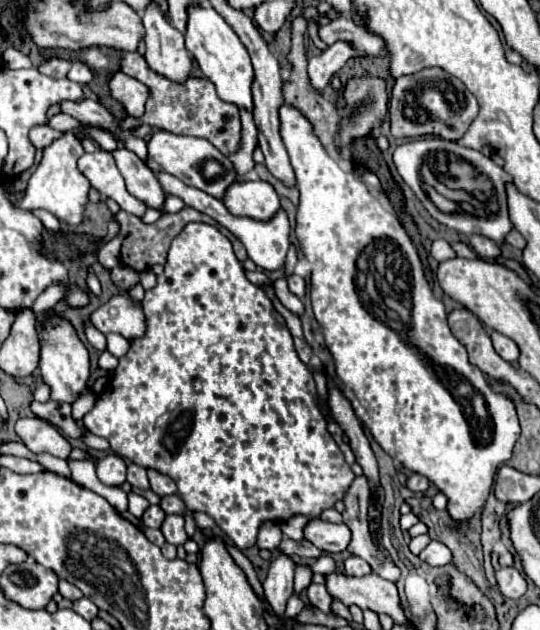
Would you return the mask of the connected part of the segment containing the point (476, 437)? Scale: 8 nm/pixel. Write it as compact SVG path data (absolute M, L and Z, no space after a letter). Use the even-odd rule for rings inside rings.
M282 103L278 115L282 117L280 137L288 149L296 173L296 187L300 191L296 237L312 265L310 299L314 317L320 323L326 345L334 355L336 375L342 383L340 389L352 403L356 417L370 429L380 447L390 457L400 459L406 469L424 475L438 487L440 493L448 497L446 511L454 525L466 523L484 509L494 475L498 467L510 459L512 447L520 435L514 401L510 405L504 395L494 393L482 371L468 363L464 345L450 333L442 301L432 295L416 247L388 203L382 203L376 193L362 185L354 171L346 171L340 161L326 153L320 139L314 135L312 123L296 107ZM366 247L368 253L364 255L362 251ZM440 367L450 367L462 379L470 381L482 395L486 411L480 409L478 413L478 409L472 409L472 413L466 413L466 409L462 409L440 379L440 373L436 373Z

